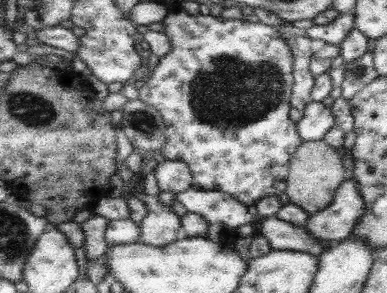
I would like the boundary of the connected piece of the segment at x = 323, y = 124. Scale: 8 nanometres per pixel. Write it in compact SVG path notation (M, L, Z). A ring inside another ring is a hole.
M312 101L307 104L304 116L299 120L299 129L302 141L323 140L331 128L336 127L336 117L333 110L322 102Z

